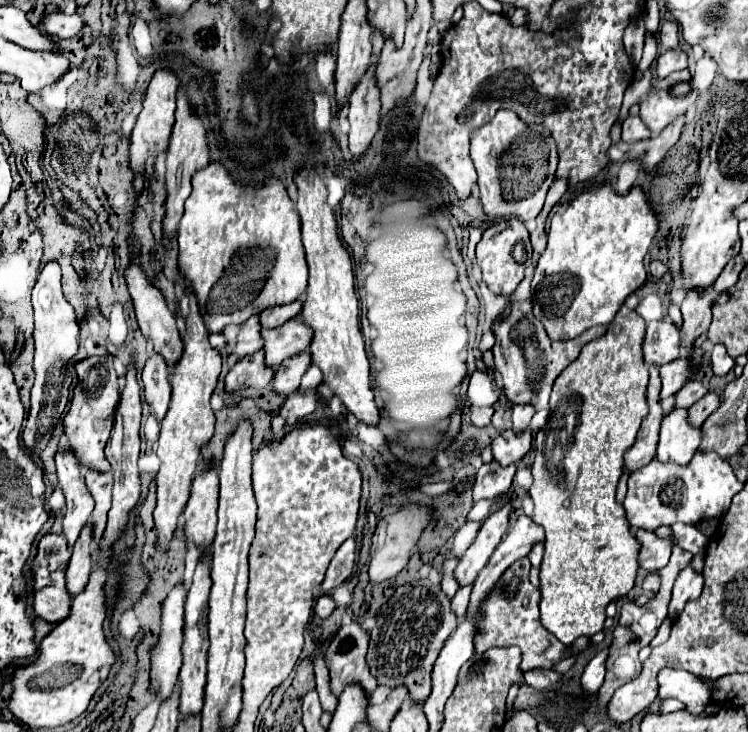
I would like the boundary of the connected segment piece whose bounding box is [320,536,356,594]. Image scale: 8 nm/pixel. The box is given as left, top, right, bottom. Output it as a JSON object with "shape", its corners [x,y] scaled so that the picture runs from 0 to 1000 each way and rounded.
{"shape":[[[468,732],[447,757],[436,790],[428,798],[430,809],[439,811],[441,806],[447,806],[449,801],[455,801],[457,795],[463,795],[471,784],[473,784],[473,768],[476,768],[476,732]]]}

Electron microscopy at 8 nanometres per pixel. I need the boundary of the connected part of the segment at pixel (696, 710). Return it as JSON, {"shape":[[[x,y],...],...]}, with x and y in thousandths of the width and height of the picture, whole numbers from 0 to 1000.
{"shape":[[[888,913],[880,921],[880,934],[882,954],[904,954],[914,959],[917,970],[925,975],[939,975],[941,964],[952,951],[952,940],[917,915]]]}

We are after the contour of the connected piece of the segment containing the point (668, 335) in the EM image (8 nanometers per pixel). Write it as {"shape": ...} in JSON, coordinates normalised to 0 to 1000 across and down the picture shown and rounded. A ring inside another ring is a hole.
{"shape":[[[866,440],[866,451],[861,459],[861,492],[864,497],[890,497],[909,486],[909,454],[893,440]]]}

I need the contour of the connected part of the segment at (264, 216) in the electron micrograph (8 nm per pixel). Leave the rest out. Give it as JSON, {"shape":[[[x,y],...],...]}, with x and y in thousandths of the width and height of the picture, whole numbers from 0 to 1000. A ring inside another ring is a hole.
{"shape":[[[281,221],[257,243],[257,265],[249,273],[249,287],[241,301],[238,333],[241,369],[254,396],[265,404],[267,429],[281,454],[297,454],[305,443],[321,443],[361,418],[401,410],[409,399],[412,361],[401,328],[401,298],[393,287],[393,276],[385,270],[380,249],[372,243],[358,243],[348,257],[326,254],[318,251],[294,221]],[[356,366],[361,377],[350,393]]]}

